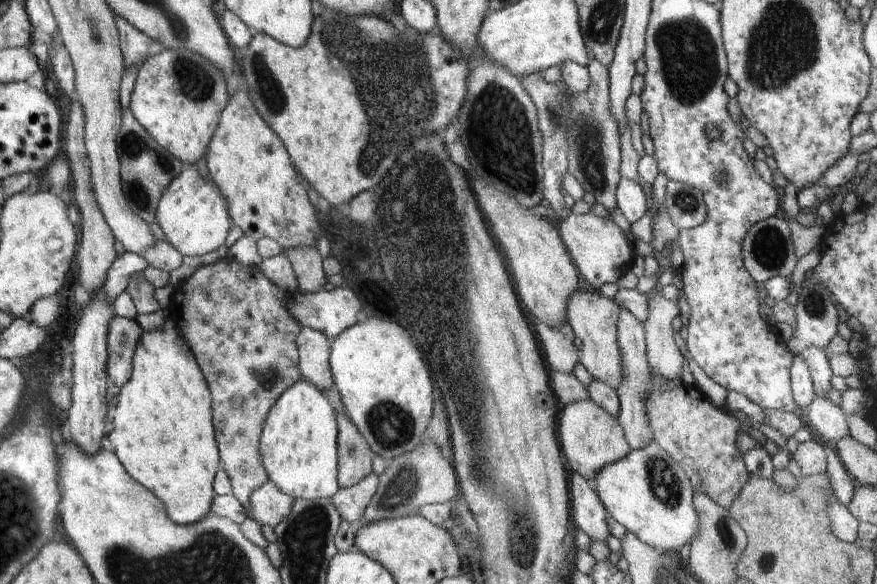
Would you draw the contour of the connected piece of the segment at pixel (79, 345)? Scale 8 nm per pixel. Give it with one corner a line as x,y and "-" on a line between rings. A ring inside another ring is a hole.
102,288
91,301
83,307
82,316
73,336
73,385
71,386
72,404
68,409
68,419
65,426
66,438
76,443
81,451
95,455
102,447
100,441
106,436
106,380
108,380
107,334
108,325
114,316
114,308
105,300

